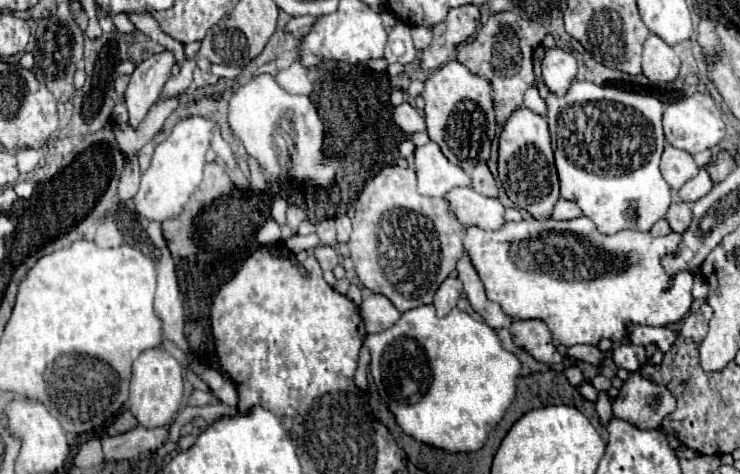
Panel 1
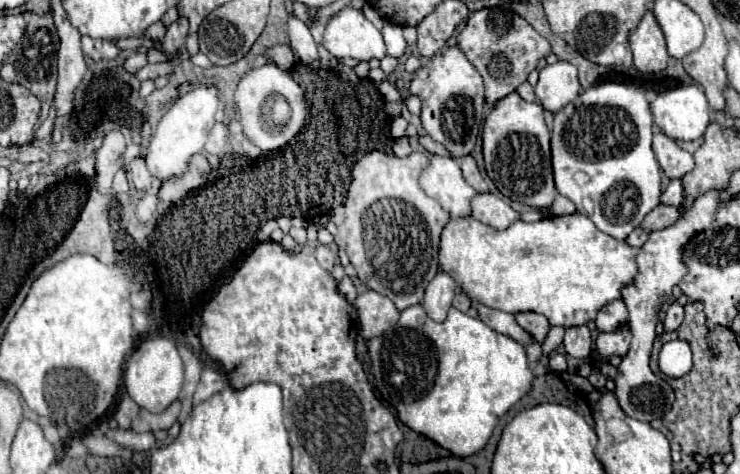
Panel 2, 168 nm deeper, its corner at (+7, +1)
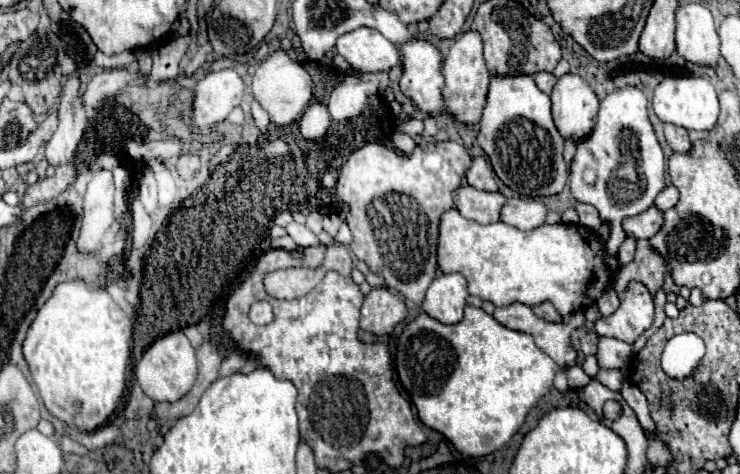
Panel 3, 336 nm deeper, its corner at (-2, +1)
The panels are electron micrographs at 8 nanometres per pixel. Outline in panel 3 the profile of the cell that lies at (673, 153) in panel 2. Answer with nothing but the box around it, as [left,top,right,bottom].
[664,124,690,152]

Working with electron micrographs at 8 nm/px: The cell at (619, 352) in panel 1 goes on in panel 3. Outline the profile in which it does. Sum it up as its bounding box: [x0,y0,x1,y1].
[596,282,654,342]

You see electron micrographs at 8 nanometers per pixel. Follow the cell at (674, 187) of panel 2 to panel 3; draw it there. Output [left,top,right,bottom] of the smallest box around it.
[652,186,678,212]

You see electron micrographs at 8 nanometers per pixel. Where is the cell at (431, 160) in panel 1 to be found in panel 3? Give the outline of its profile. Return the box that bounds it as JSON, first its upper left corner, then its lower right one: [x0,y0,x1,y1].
[456,186,506,224]

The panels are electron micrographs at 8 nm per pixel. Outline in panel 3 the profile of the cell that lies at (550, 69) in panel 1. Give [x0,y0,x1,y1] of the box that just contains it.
[550,74,598,144]

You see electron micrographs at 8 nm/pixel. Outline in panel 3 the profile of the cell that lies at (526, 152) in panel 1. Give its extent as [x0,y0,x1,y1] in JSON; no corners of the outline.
[478,74,568,196]

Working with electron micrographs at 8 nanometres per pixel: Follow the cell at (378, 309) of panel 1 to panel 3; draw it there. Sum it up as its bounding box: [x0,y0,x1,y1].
[360,288,408,336]

